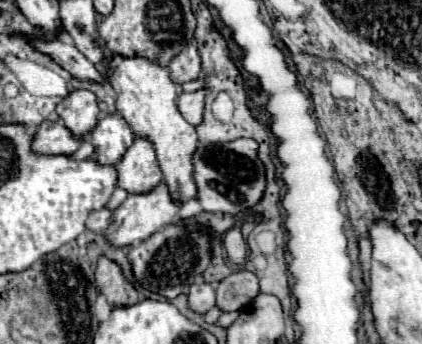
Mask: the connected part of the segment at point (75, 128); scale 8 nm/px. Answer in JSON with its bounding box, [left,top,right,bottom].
[57,90,99,138]

